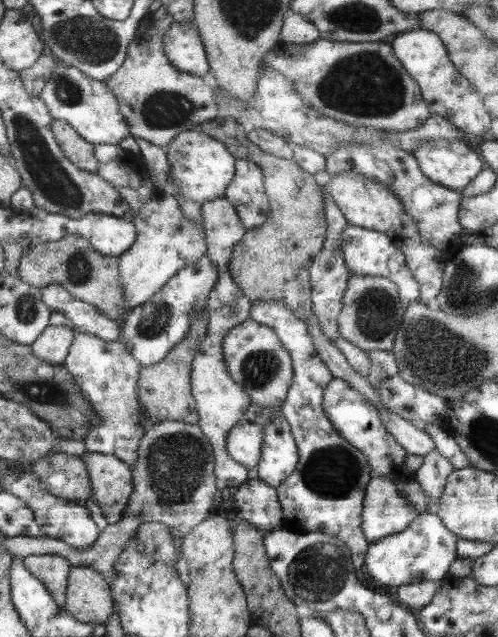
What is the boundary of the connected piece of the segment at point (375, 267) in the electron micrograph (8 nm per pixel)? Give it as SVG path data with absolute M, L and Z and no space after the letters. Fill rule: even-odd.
M349 224L343 233L340 233L340 250L351 276L386 277L399 287L399 296L403 302L407 303L419 298L420 286L406 264L405 255L384 233Z

